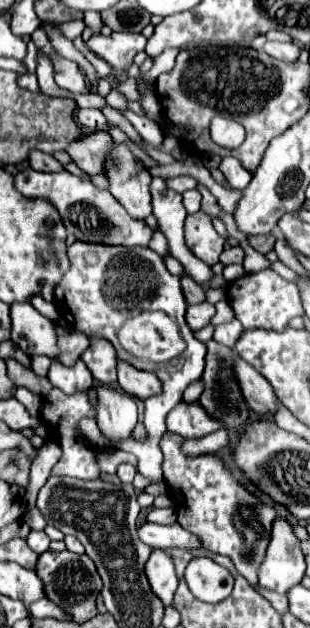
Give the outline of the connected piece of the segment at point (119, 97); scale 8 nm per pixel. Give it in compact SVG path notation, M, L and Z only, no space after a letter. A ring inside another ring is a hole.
M111 90L107 96L105 96L105 102L117 110L127 110L127 98L119 92L119 90Z

